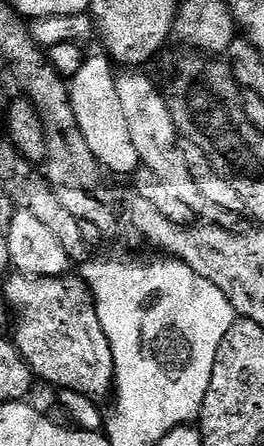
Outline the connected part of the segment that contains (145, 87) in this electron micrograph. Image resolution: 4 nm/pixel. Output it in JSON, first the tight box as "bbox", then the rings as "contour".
{"bbox":[116,72,238,230],"contour":[[[121,72],[116,75],[120,103],[123,104],[124,115],[127,116],[127,128],[130,129],[131,141],[135,144],[140,165],[151,168],[151,172],[155,172],[155,176],[159,176],[159,180],[163,180],[163,184],[167,184],[198,219],[228,230],[234,229],[238,225],[238,215],[211,204],[211,200],[207,200],[207,196],[199,192],[199,184],[195,184],[191,168],[187,168],[187,160],[181,151],[182,139],[171,120],[168,101],[159,86],[157,90],[156,84],[141,73],[145,72]]]}

